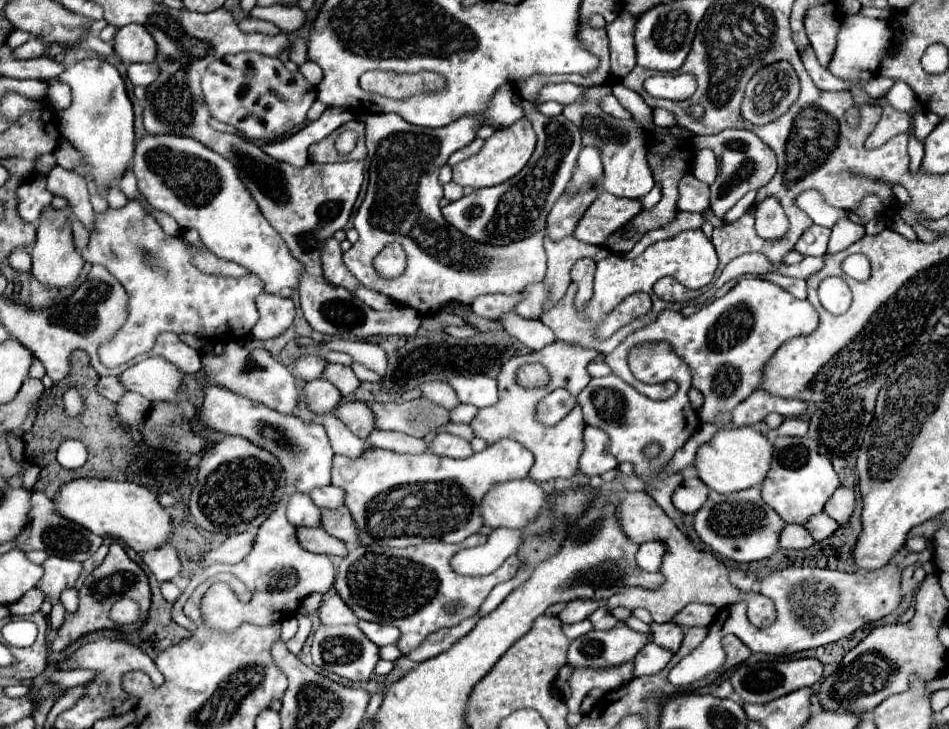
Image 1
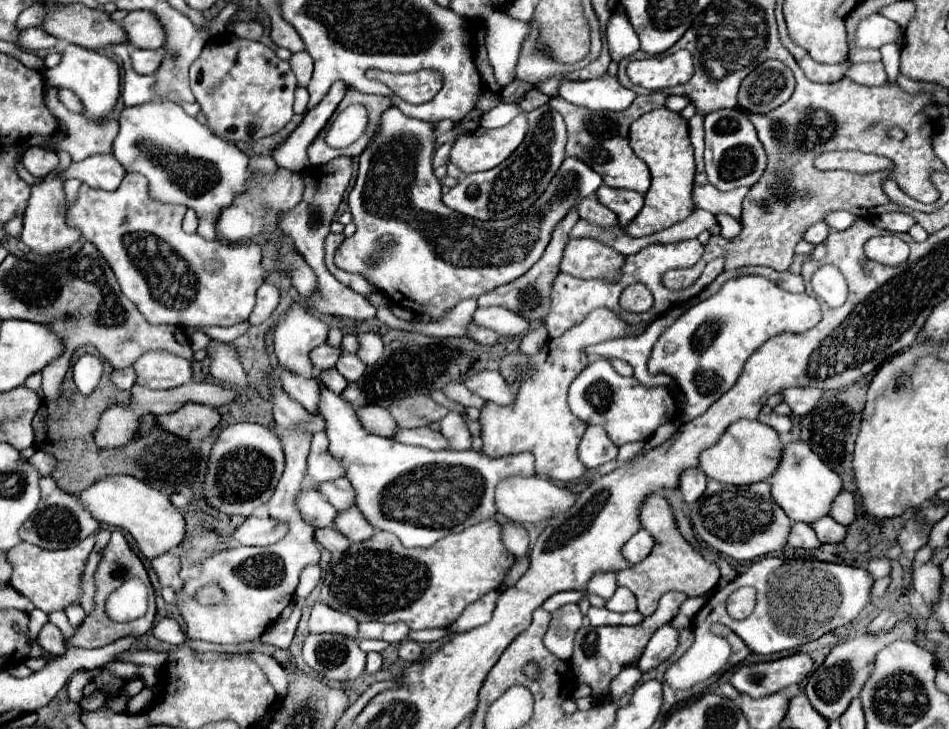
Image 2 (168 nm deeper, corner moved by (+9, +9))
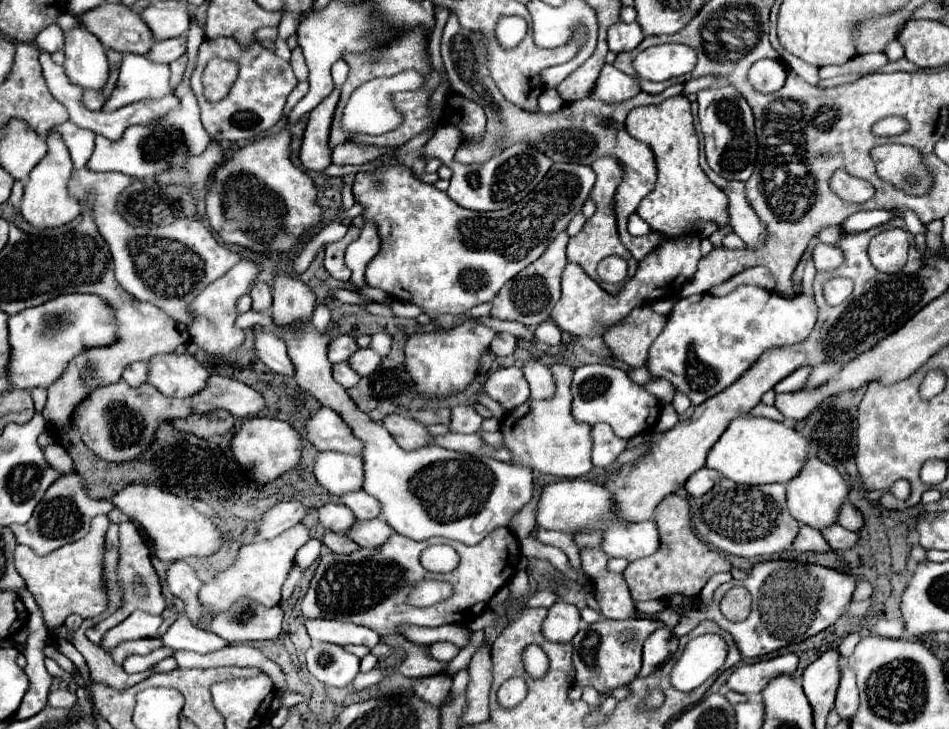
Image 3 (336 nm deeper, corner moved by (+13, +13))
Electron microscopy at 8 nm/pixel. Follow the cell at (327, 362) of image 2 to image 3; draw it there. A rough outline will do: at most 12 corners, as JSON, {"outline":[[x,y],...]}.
{"outline":[[339,335],[329,343],[331,363],[347,361],[357,343],[349,335]]}

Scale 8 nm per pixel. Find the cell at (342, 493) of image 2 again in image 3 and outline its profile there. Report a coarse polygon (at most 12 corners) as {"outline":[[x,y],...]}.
{"outline":[[365,491],[341,495],[357,519],[379,517],[379,503]]}

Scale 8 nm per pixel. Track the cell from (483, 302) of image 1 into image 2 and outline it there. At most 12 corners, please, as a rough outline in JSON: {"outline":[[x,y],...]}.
{"outline":[[573,209],[553,233],[543,257],[519,279],[477,299],[543,321],[559,273]]}

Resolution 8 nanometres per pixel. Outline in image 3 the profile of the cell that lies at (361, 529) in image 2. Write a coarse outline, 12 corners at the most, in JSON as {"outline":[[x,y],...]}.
{"outline":[[357,519],[345,535],[359,547],[379,547],[391,527],[383,519]]}

